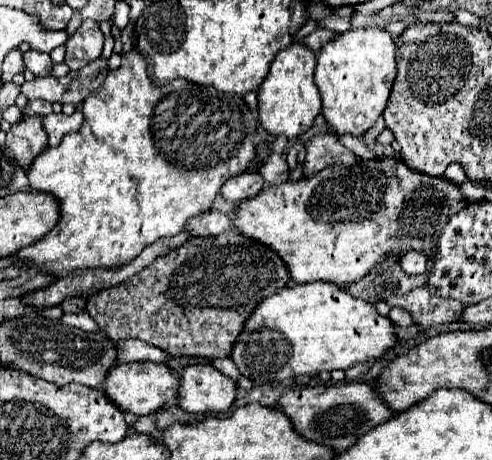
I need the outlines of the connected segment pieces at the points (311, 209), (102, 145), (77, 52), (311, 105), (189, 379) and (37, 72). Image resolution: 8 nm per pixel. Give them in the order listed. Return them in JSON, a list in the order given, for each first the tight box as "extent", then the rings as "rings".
[{"extent":[234,158,472,286],"rings":[[[376,158],[360,160],[354,166],[328,166],[312,178],[300,178],[296,182],[282,182],[264,188],[258,196],[240,202],[234,226],[240,234],[250,236],[272,250],[276,250],[288,264],[290,276],[298,284],[306,282],[332,282],[348,286],[358,282],[366,272],[380,266],[386,256],[400,258],[408,250],[424,252],[434,256],[434,244],[446,224],[446,218],[454,216],[472,202],[462,196],[460,186],[444,176],[426,176],[406,168],[400,158]]]},{"extent":[16,50,258,276],"rings":[[[138,50],[122,54],[122,66],[110,70],[102,88],[84,100],[82,114],[84,128],[66,134],[58,146],[40,152],[28,170],[32,190],[50,192],[60,200],[60,222],[42,240],[22,248],[16,256],[54,276],[64,276],[64,272],[82,266],[122,266],[138,256],[146,244],[162,236],[176,236],[190,218],[208,212],[222,184],[244,172],[256,156],[252,136],[258,122],[242,96],[190,84],[188,80],[156,86],[148,78],[146,60]]]},{"extent":[64,18,104,70],"rings":[[[88,18],[66,42],[64,62],[68,64],[70,70],[80,70],[82,66],[86,66],[88,62],[92,62],[100,56],[102,44],[104,44],[104,34],[100,32],[98,22]]]},{"extent":[258,44,322,138],"rings":[[[292,44],[278,52],[274,58],[268,76],[264,78],[262,86],[258,88],[258,112],[260,112],[260,124],[270,134],[284,134],[288,138],[296,138],[304,134],[314,118],[322,110],[320,92],[314,84],[314,68],[316,68],[316,52],[310,52],[306,44]]]},{"extent":[180,364,236,414],"rings":[[[210,364],[186,366],[180,376],[180,408],[186,412],[228,414],[236,394],[236,382]]]},{"extent":[24,50,54,76],"rings":[[[38,50],[24,52],[24,64],[30,72],[34,72],[34,76],[50,76],[52,68],[54,68],[50,54],[44,54],[44,52],[38,52]]]}]

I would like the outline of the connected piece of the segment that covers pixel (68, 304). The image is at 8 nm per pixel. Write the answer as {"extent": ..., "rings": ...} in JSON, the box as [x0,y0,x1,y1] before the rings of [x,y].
{"extent":[60,298,86,314],"rings":[[[66,298],[62,304],[60,304],[60,308],[62,308],[62,312],[74,312],[74,314],[78,314],[78,312],[82,312],[84,310],[84,306],[86,306],[86,298]]]}

